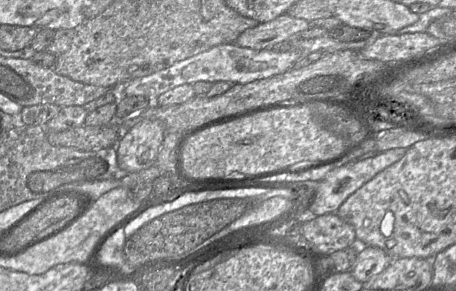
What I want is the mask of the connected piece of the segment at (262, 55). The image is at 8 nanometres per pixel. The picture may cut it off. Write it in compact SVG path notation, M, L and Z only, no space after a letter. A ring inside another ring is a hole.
M225 43L220 44L211 49L201 52L195 56L189 57L185 60L178 61L173 65L152 73L148 76L135 79L133 81L124 84L121 90L121 96L145 96L156 100L158 105L158 97L177 86L184 84L194 84L198 81L210 81L212 83L218 81L230 81L232 83L248 83L254 80L269 78L276 74L283 73L292 68L295 62L302 56L302 50L288 50L288 51L277 51L272 48L265 49L253 49L249 47L238 46L236 43Z

